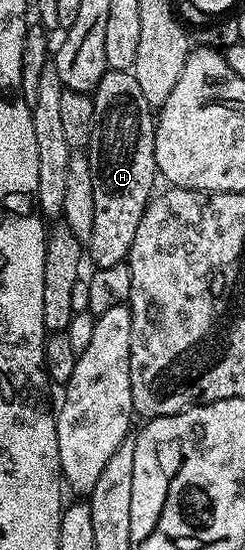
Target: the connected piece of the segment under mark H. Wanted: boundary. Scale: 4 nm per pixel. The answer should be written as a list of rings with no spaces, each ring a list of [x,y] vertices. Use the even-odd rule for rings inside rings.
[[[106,70],[104,77],[100,77],[97,87],[94,88],[92,98],[94,120],[88,158],[92,169],[92,201],[96,204],[96,214],[88,240],[88,259],[89,262],[90,259],[94,262],[95,268],[100,268],[127,262],[132,240],[136,237],[136,229],[140,225],[140,217],[144,217],[144,209],[150,204],[152,192],[155,190],[154,179],[156,180],[158,175],[154,152],[156,115],[150,103],[144,101],[144,93],[130,71]]]

